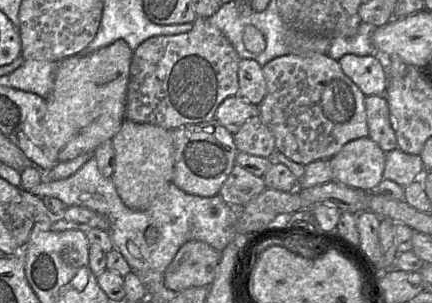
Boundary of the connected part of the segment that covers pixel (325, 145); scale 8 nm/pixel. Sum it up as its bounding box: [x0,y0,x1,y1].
[257,52,369,165]

